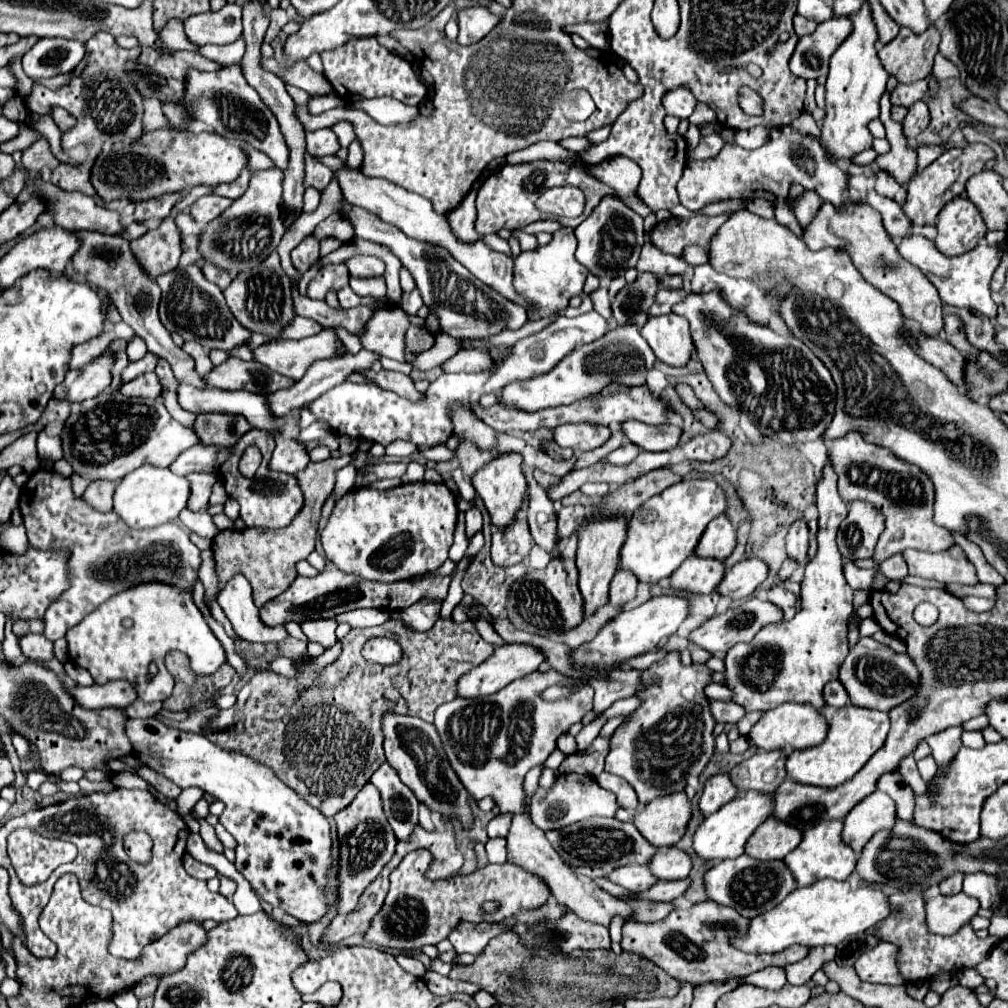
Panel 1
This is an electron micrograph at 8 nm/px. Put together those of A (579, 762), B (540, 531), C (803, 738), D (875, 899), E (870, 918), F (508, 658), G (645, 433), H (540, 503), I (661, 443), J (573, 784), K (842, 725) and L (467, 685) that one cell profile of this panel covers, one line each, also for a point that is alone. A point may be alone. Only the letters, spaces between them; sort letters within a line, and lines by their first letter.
A
B H
C
D E
F L
G I
J
K

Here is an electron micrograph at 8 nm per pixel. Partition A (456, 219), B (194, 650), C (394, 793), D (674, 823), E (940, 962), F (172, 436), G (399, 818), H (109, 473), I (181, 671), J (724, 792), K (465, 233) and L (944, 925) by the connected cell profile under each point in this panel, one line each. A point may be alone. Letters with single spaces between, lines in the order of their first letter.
A K
B
C G
D
E
F H
I
J
L

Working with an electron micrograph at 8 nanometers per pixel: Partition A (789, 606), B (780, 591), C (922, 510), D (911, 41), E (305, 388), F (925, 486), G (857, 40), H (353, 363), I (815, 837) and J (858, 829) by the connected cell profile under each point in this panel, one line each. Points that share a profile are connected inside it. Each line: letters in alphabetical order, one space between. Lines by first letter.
A B
C F
D
E H
G
I
J

